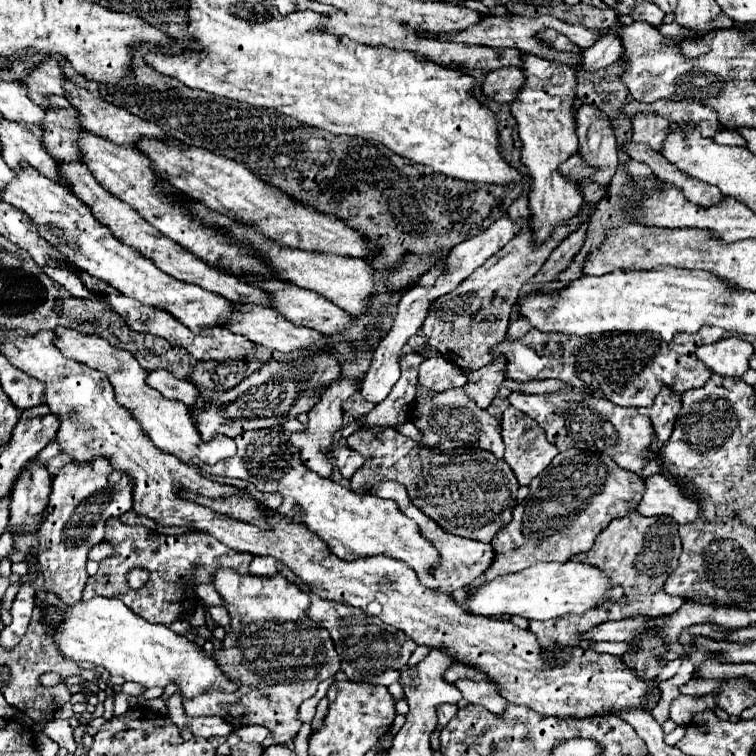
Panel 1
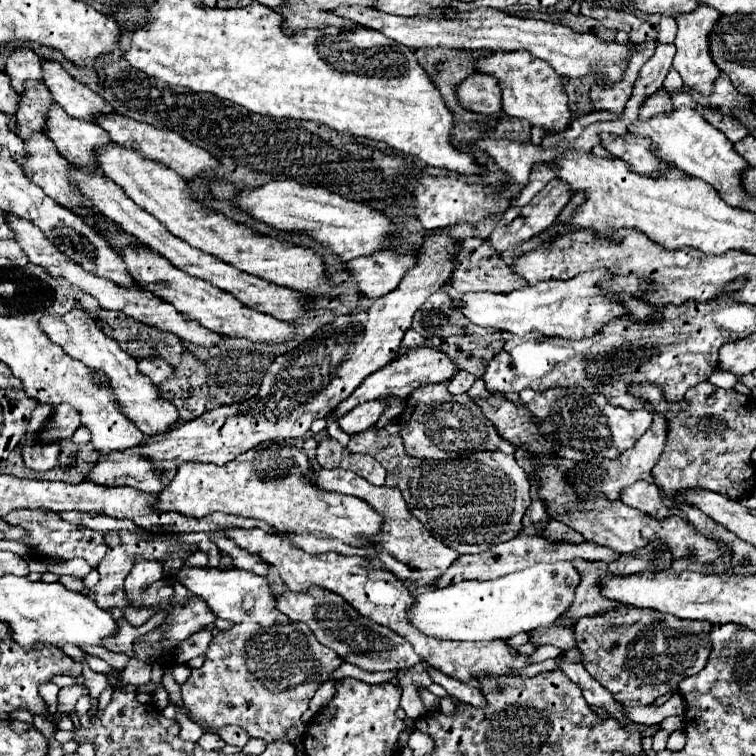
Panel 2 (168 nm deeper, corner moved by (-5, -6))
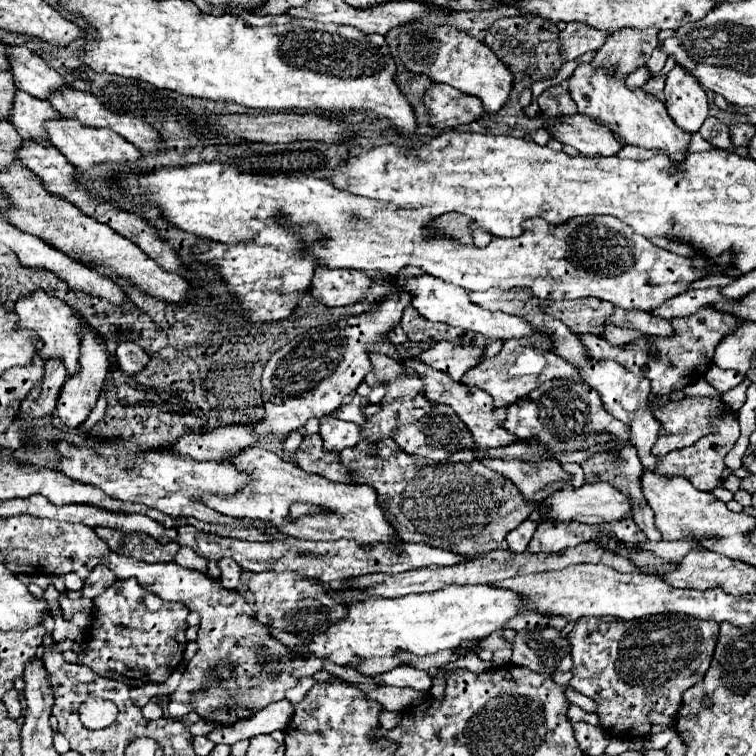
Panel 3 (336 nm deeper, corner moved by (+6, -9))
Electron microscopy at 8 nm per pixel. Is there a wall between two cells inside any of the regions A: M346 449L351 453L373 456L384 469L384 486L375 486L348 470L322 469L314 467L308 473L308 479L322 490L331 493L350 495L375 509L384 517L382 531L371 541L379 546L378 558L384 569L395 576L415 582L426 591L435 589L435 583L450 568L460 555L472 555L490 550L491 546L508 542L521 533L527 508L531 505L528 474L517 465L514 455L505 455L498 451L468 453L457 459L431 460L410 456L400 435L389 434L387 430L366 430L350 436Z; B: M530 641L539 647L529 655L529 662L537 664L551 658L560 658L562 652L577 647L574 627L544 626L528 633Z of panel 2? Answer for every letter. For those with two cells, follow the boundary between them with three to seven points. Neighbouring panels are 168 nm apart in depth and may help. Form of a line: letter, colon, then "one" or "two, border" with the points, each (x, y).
A: two, border (384, 486), (397, 488), (408, 509), (419, 521), (433, 535), (459, 555)
B: two, border (539, 645), (551, 643), (563, 651)

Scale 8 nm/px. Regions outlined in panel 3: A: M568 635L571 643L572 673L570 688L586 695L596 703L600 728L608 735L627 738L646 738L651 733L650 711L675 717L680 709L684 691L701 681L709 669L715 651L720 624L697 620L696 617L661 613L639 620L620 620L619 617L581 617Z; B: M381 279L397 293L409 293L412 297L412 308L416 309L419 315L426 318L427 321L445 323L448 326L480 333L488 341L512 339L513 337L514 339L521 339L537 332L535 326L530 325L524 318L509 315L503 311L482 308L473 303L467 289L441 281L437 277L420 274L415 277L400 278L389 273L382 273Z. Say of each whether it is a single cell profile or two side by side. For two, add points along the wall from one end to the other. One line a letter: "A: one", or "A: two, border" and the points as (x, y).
A: one
B: one

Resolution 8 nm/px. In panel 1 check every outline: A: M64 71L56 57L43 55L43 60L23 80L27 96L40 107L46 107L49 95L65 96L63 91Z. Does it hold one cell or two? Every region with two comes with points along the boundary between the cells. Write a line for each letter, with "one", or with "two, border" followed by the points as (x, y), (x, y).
A: one

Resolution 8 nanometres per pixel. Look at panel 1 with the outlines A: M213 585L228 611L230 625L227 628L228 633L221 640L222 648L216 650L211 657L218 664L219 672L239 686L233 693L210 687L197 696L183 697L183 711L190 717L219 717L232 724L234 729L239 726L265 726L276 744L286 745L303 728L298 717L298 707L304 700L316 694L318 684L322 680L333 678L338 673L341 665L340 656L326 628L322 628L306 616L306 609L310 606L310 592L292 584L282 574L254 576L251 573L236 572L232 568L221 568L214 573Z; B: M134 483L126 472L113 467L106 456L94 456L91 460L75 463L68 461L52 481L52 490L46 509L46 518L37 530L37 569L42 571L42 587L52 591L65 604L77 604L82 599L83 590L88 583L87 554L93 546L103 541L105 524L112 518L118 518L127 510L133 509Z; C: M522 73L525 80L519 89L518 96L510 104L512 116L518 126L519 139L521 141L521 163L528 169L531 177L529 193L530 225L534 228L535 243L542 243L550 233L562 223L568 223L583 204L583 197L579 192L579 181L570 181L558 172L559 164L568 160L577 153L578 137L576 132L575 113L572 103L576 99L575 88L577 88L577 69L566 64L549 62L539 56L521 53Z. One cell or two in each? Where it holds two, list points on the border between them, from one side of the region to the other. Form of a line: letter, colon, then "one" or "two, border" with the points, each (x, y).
A: one
B: one
C: one

